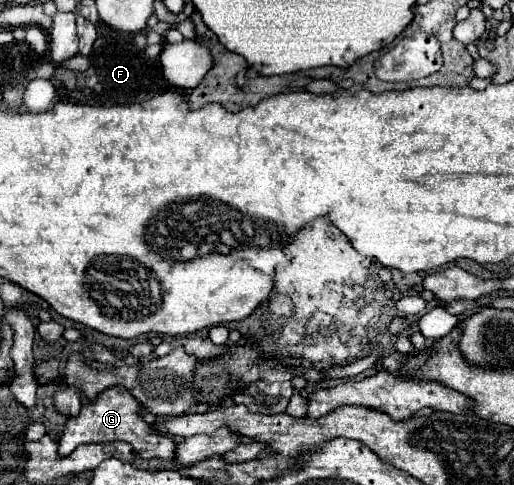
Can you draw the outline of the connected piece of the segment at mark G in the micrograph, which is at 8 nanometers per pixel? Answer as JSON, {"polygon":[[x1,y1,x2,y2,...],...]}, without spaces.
{"polygon":[[120,386,108,388,96,400,84,400,84,394,82,394,82,410,80,410,80,414,76,418,68,418,64,436,60,438,58,456,68,456,82,444,108,444,108,442,122,440,122,442,132,444,136,454,146,458,146,460,150,460,150,458,172,460,174,446,176,446,174,440,168,438,168,436,154,434,150,430,150,424,146,424,140,418,138,410,140,410,140,404,136,402,136,398,130,392,126,392,124,388,120,388]]}

